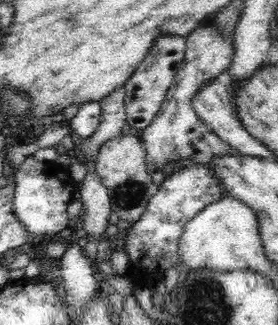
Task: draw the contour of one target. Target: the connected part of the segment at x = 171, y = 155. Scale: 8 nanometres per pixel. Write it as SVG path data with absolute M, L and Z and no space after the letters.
M213 21L211 25L199 26L187 35L184 59L174 74L173 84L167 90L159 111L151 123L139 133L145 144L145 165L151 175L166 163L174 163L174 167L185 164L205 164L211 158L227 152L239 152L223 141L217 134L209 133L211 128L195 110L193 101L201 93L201 89L211 84L223 72L227 71L232 57L235 55L233 36L217 33Z

